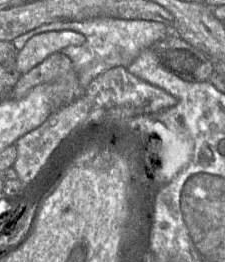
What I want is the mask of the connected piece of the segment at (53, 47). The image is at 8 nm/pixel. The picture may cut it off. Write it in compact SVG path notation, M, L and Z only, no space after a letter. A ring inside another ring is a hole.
M71 30L50 31L34 35L16 53L16 67L21 75L25 74L49 55L61 52L65 47L81 45L84 42L83 34Z

